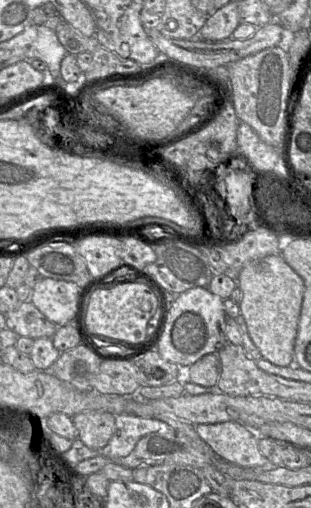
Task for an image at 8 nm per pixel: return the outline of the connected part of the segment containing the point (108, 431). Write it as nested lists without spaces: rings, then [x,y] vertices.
[[[83,411],[72,417],[78,439],[90,449],[105,447],[115,432],[116,415],[107,411]]]

